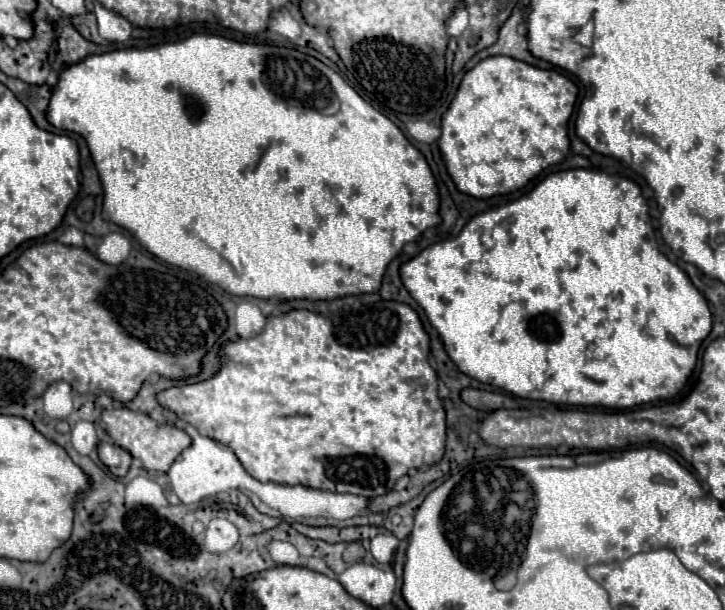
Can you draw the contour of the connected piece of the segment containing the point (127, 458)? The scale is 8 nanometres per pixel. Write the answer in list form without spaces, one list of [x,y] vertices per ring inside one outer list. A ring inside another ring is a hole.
[[[102,442],[98,446],[98,456],[110,468],[110,472],[114,476],[124,476],[130,468],[130,462],[132,462],[132,456],[124,448],[110,444],[110,442]]]

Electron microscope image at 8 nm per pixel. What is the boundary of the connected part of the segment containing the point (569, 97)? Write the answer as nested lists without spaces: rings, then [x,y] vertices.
[[[490,56],[466,72],[456,98],[442,116],[442,136],[438,140],[448,174],[458,190],[474,198],[512,194],[524,188],[548,166],[562,162],[570,152],[568,120],[578,100],[578,86],[556,70],[542,70],[510,56]]]

